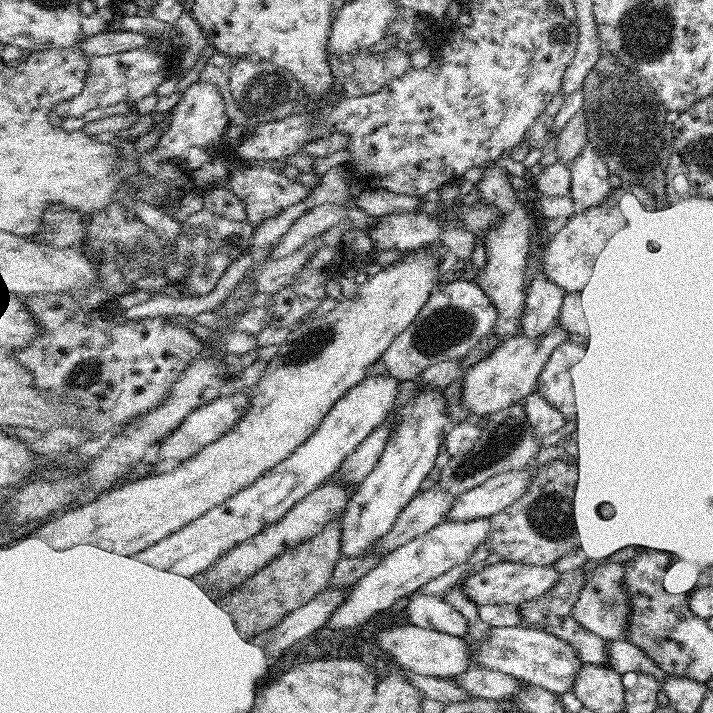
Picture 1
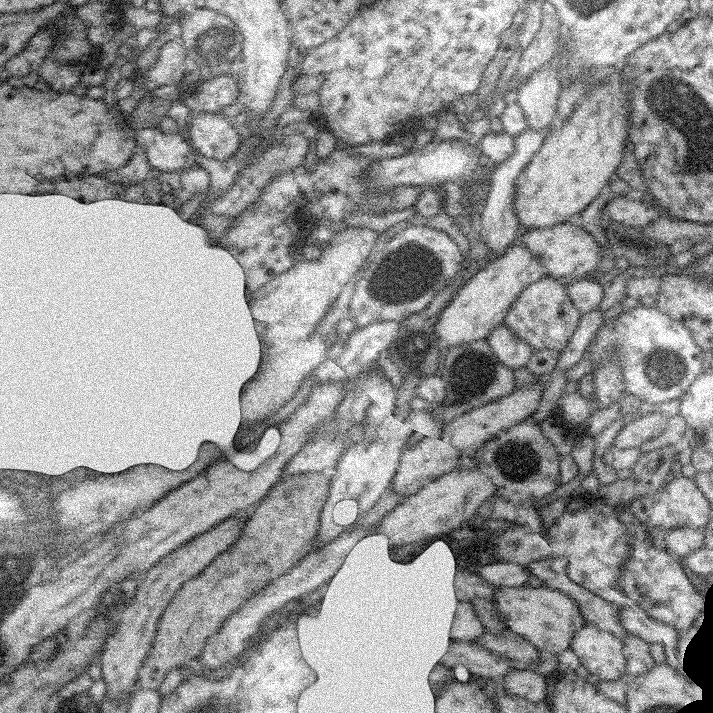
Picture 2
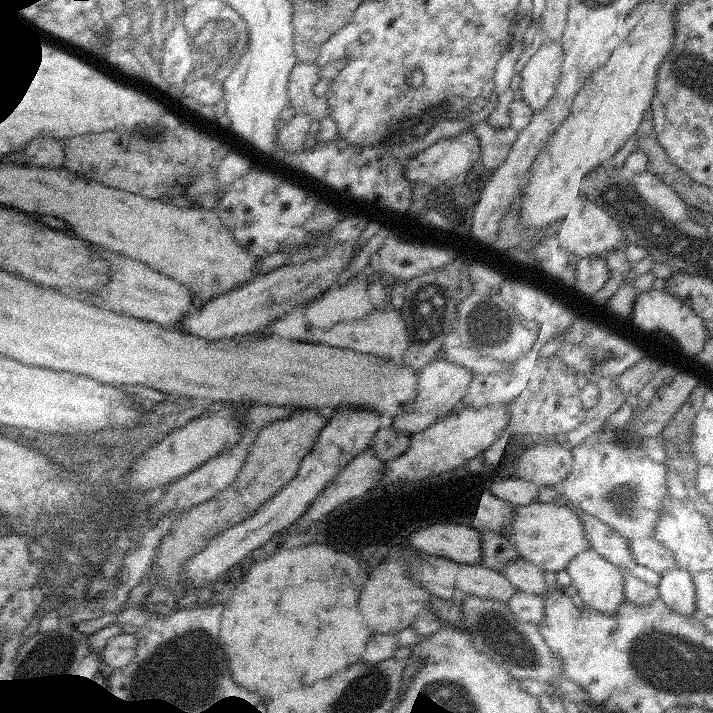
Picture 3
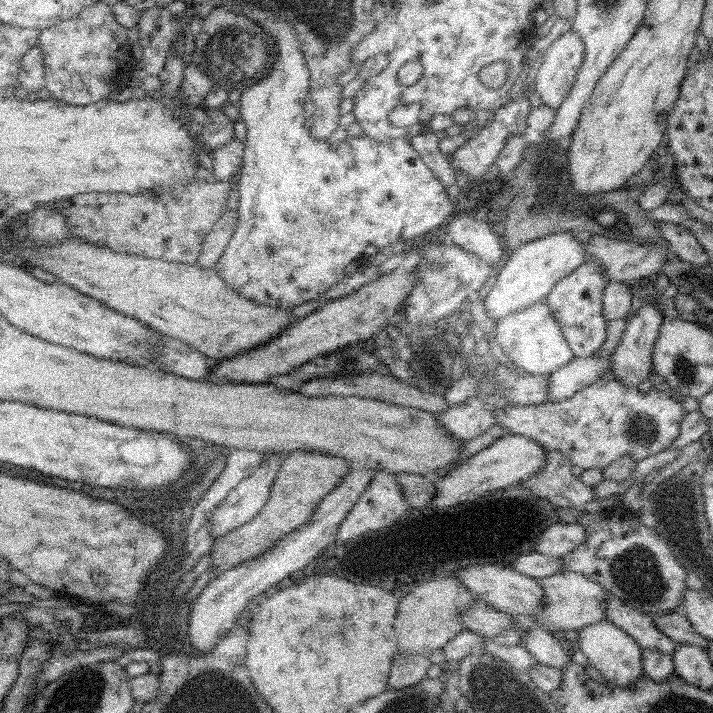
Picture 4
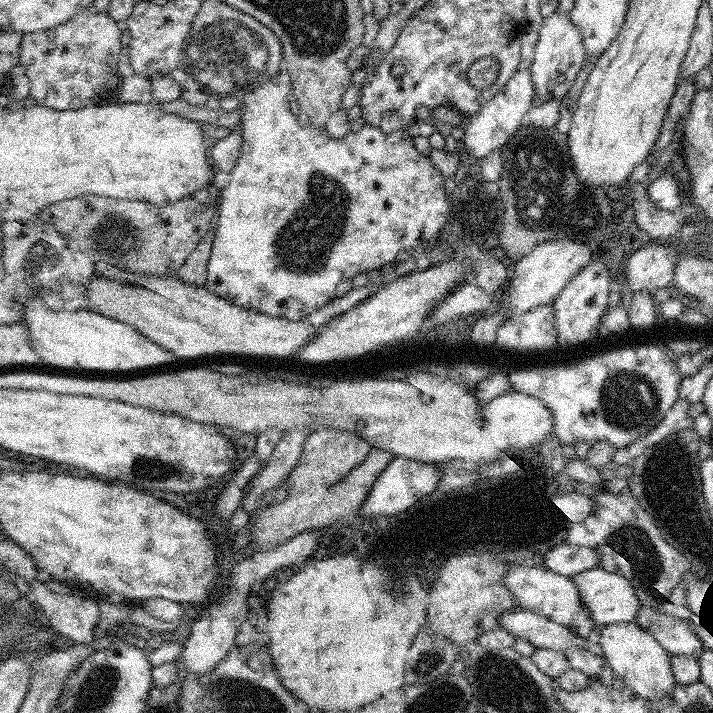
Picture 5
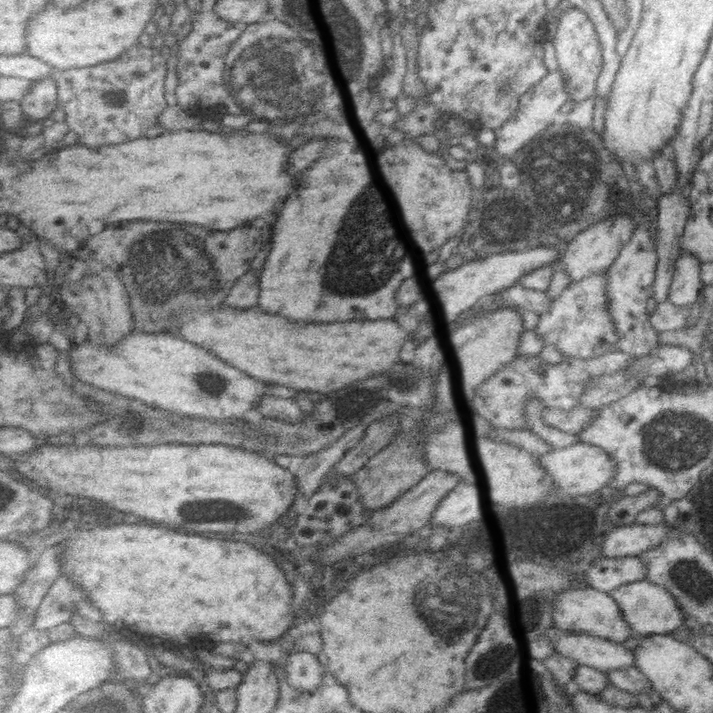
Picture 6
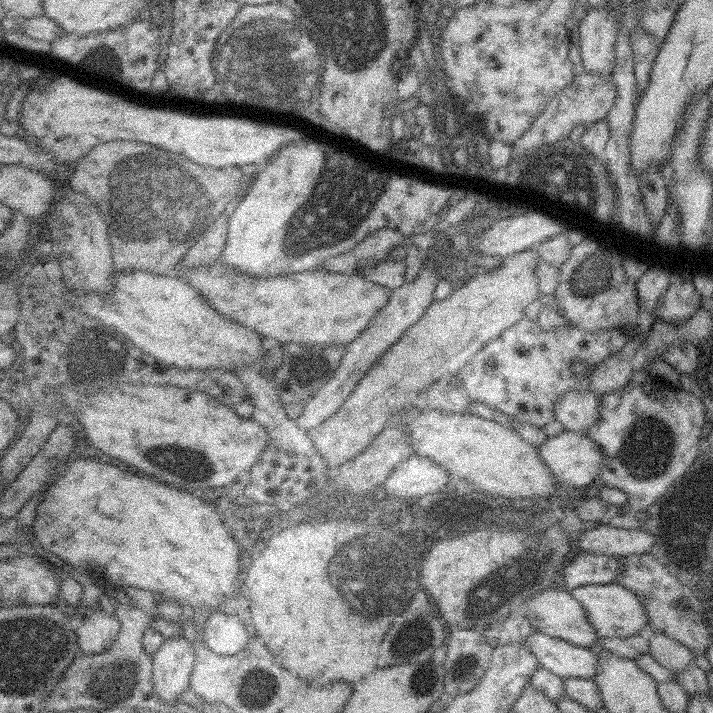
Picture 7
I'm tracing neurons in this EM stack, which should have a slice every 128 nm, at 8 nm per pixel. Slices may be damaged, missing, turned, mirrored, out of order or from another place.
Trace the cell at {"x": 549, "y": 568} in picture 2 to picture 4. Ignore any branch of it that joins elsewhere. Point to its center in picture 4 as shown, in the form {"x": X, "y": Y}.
{"x": 639, "y": 625}

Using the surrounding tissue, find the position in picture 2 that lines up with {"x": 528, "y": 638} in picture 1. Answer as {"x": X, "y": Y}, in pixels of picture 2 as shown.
{"x": 513, "y": 598}

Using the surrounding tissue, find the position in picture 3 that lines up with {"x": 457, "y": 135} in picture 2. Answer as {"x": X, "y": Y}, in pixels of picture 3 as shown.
{"x": 453, "y": 135}

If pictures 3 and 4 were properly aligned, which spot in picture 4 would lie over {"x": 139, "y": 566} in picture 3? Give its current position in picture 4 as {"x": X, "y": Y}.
{"x": 155, "y": 608}

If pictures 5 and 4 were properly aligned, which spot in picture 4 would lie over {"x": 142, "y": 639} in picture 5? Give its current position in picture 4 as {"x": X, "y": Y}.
{"x": 130, "y": 646}

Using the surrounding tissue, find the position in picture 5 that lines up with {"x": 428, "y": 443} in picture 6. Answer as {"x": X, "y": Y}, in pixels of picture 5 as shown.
{"x": 381, "y": 407}

